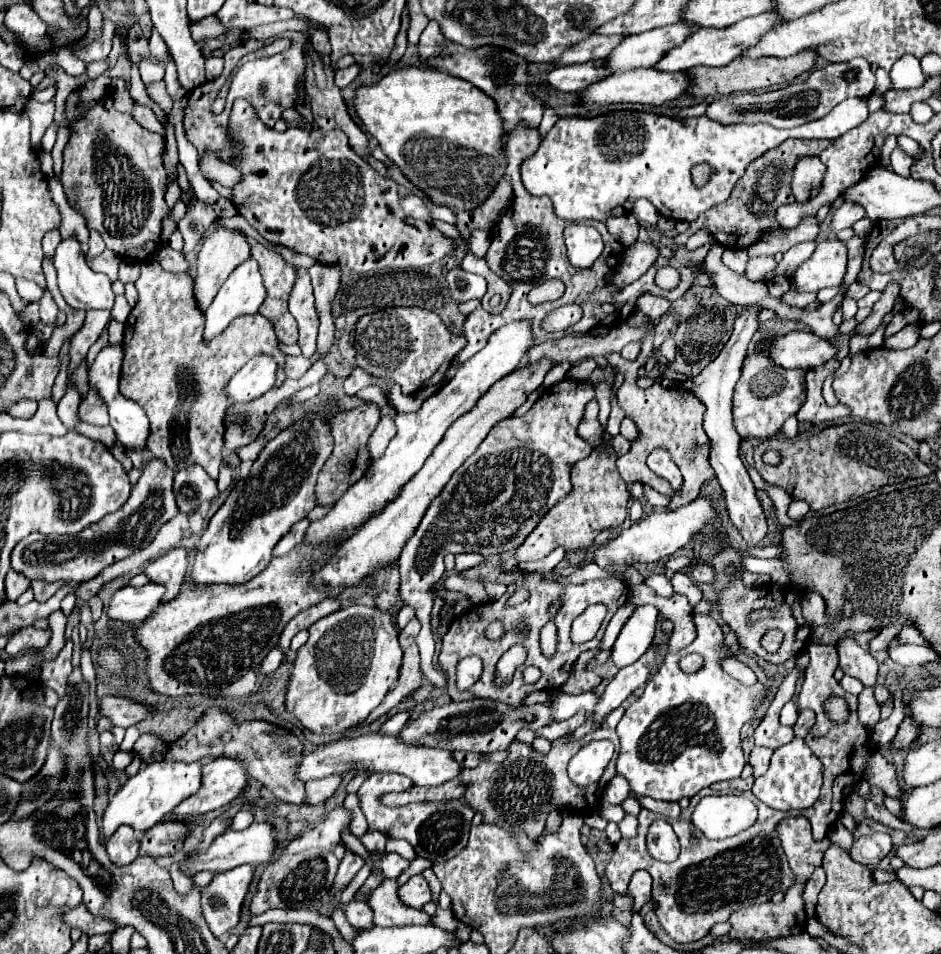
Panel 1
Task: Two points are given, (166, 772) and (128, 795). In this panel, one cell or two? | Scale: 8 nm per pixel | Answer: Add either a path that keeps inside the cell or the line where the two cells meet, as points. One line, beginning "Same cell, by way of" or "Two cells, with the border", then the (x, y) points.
Same cell, by way of (144, 776)

